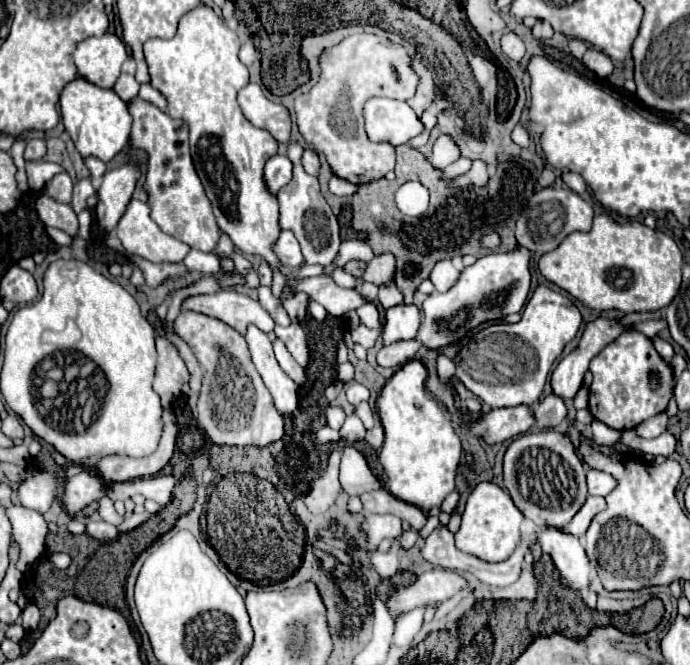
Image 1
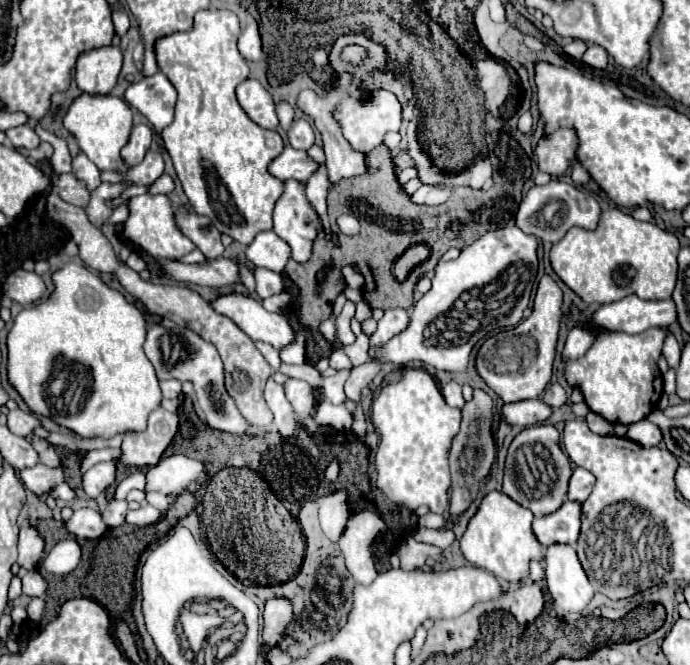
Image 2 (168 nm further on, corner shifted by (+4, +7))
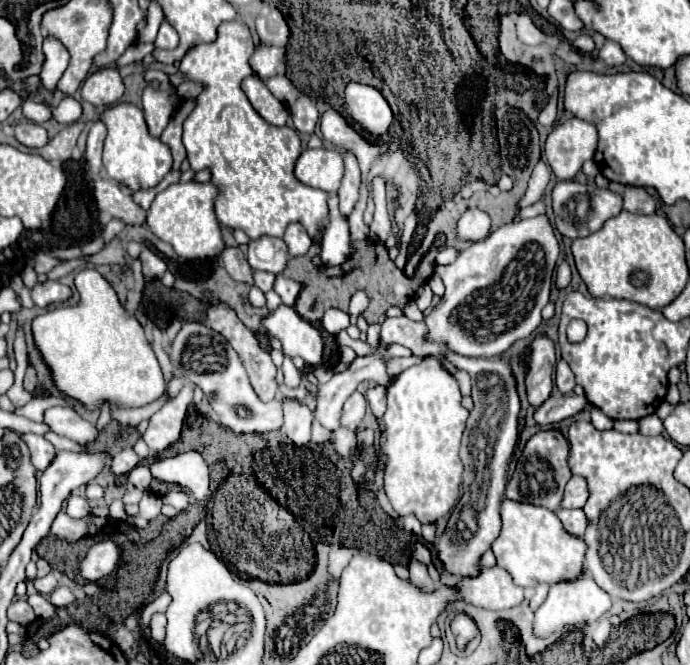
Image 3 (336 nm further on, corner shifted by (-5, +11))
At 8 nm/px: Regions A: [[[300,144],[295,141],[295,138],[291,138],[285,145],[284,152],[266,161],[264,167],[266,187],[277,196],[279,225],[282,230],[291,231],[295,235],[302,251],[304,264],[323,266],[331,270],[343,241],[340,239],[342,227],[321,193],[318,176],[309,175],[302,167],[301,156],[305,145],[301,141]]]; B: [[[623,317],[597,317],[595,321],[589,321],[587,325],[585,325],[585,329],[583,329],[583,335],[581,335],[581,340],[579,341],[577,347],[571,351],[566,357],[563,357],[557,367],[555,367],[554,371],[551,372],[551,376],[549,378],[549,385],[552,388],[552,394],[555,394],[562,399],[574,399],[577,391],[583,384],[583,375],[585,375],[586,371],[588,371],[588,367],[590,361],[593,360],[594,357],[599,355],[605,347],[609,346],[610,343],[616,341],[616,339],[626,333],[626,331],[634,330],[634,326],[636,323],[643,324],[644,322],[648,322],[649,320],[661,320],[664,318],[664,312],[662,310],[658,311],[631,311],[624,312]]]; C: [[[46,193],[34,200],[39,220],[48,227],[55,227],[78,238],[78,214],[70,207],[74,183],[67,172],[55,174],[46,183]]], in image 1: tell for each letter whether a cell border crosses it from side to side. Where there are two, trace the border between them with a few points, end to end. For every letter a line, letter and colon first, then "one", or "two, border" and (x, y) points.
A: two, border (284, 151), (293, 166), (292, 176), (277, 194)
B: one
C: two, border (45, 193), (59, 202), (69, 205)

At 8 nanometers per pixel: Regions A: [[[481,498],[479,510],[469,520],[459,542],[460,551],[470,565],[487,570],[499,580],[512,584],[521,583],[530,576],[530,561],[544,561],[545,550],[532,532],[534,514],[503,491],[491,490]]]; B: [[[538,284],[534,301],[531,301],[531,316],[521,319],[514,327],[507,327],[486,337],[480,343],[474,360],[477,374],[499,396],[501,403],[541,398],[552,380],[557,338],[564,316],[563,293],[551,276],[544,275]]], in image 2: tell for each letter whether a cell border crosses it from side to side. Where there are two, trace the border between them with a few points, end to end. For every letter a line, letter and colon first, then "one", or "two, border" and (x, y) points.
A: one
B: one

